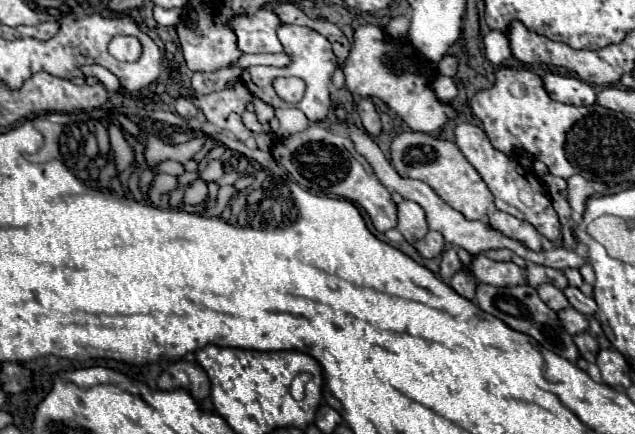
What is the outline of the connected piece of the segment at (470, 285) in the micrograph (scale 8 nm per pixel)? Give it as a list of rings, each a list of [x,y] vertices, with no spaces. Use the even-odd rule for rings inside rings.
[[[462,269],[462,271],[458,271],[458,273],[452,277],[450,287],[452,287],[456,293],[460,293],[462,297],[466,297],[466,299],[474,299],[476,279],[472,277],[472,273],[468,273],[468,271]]]

